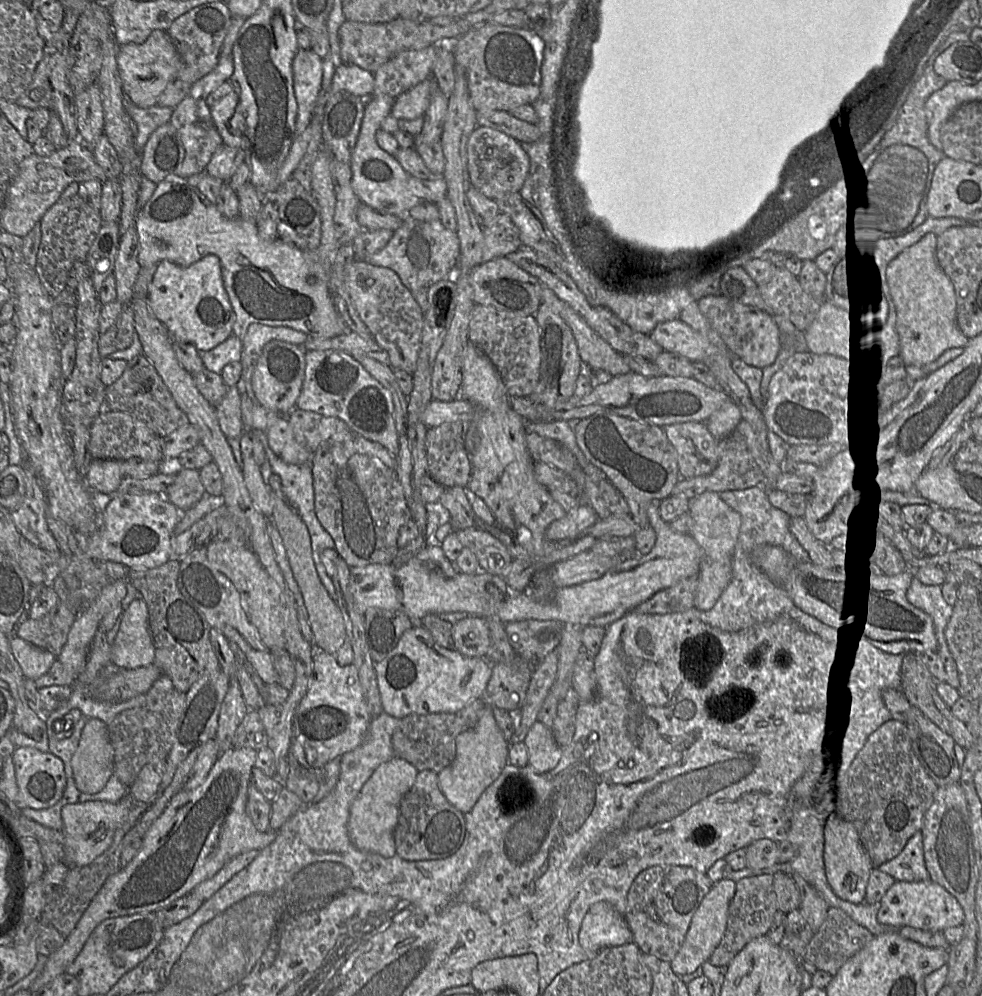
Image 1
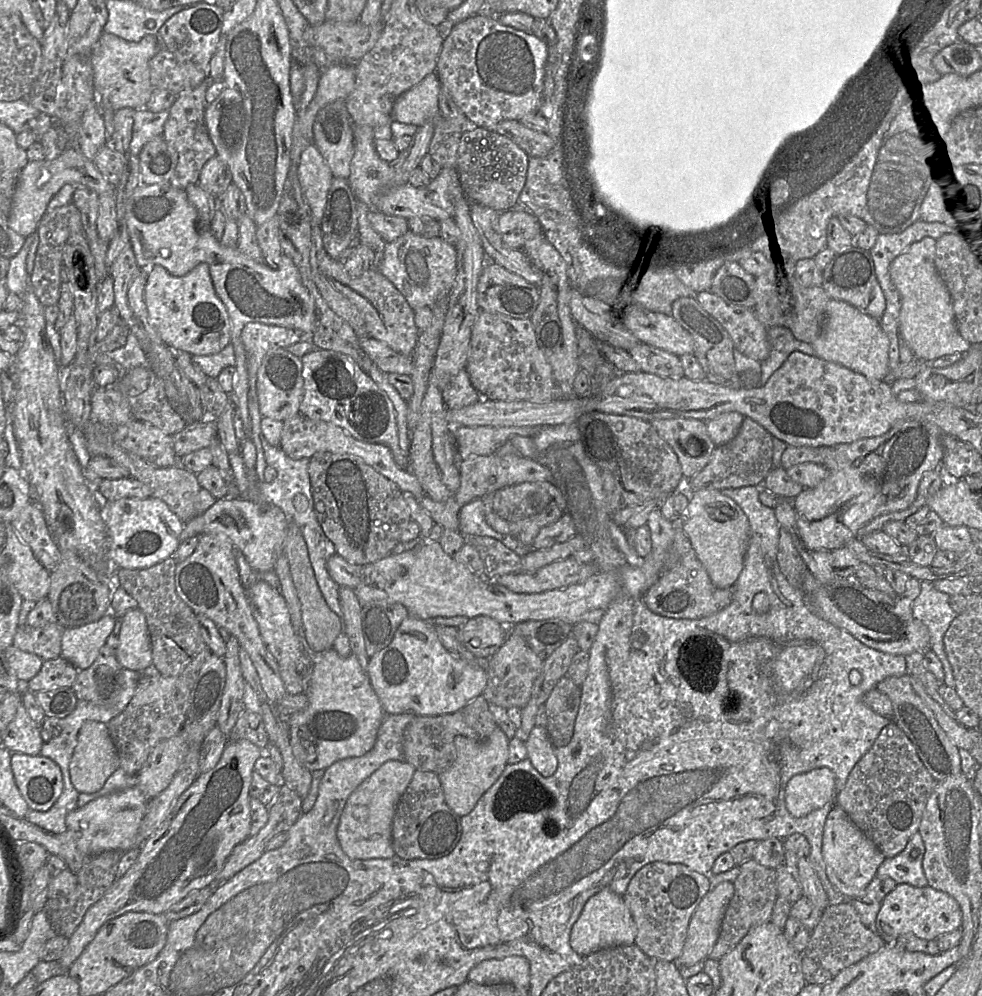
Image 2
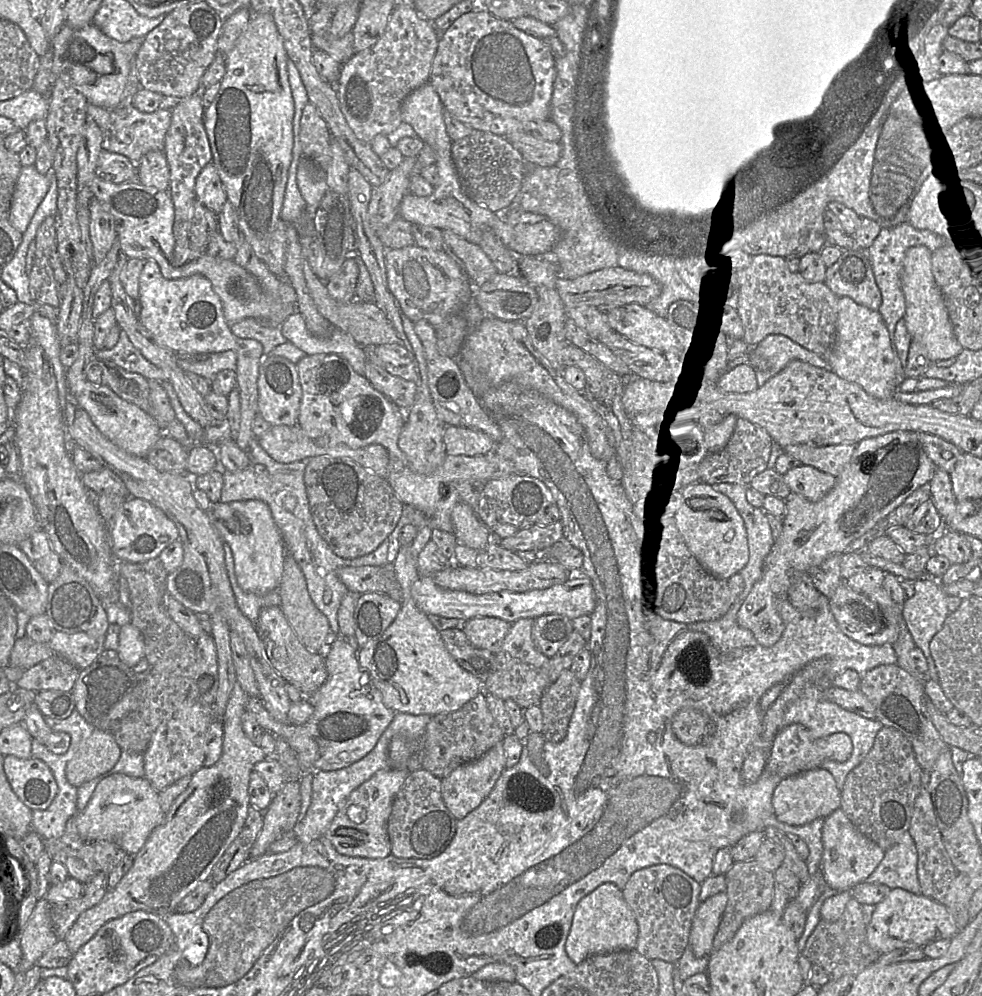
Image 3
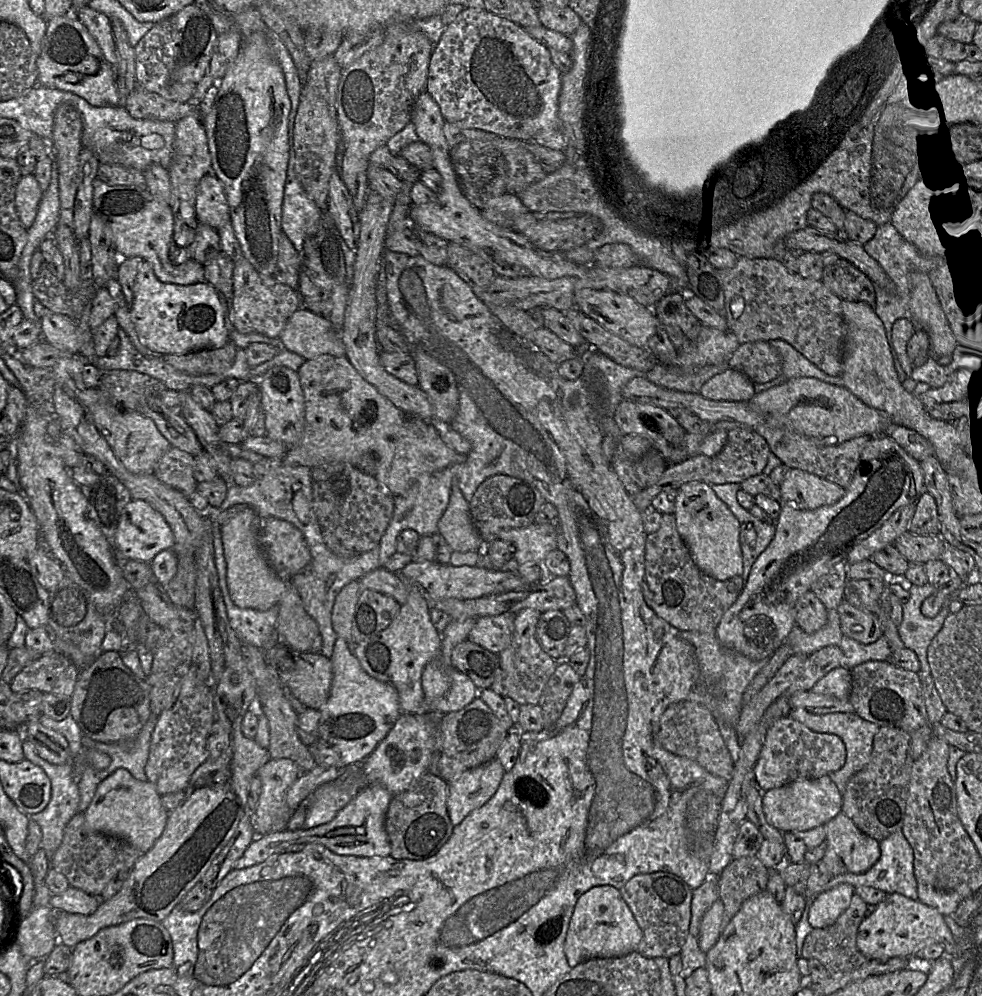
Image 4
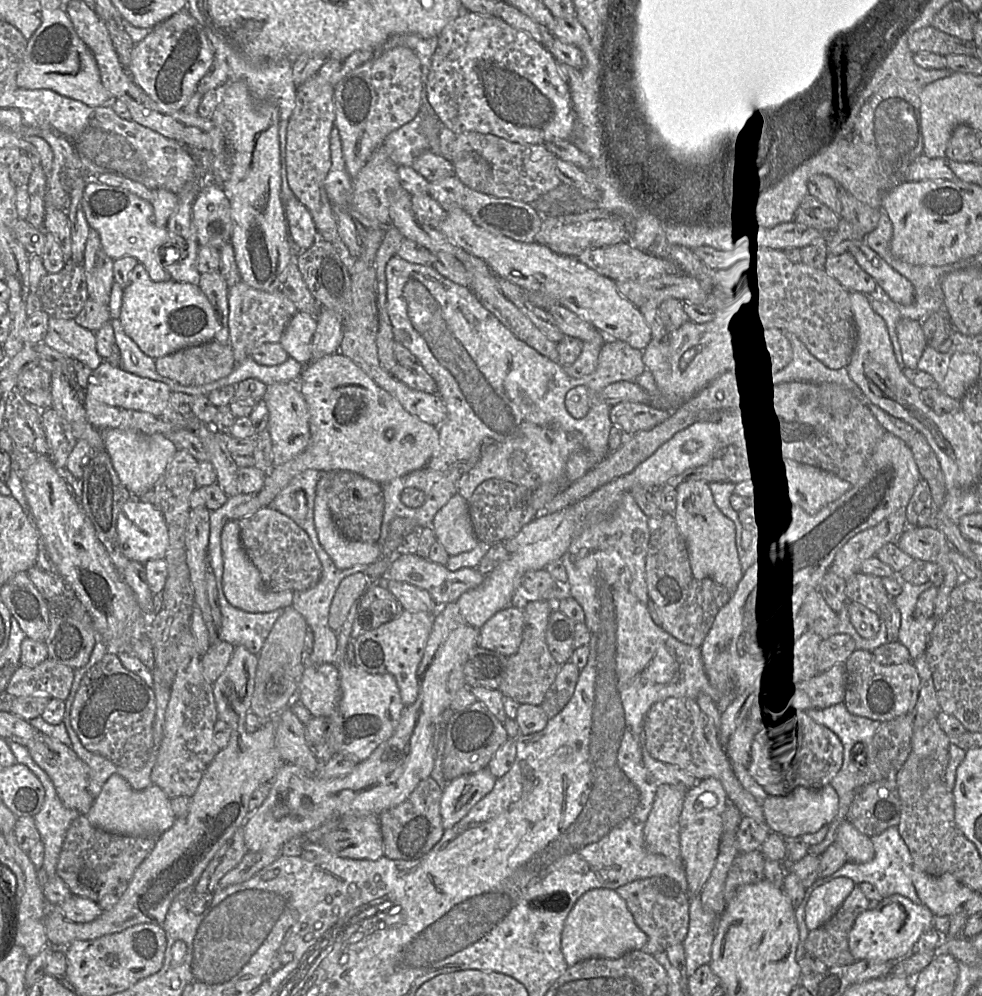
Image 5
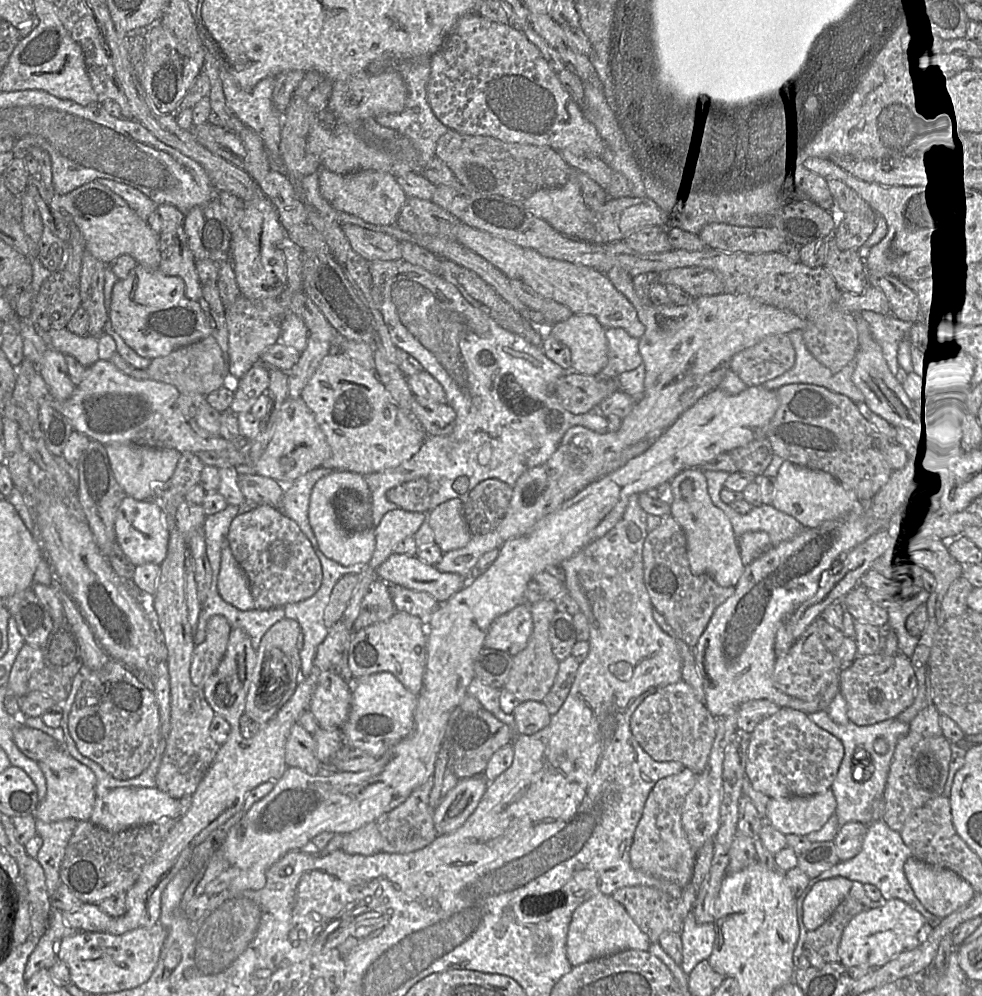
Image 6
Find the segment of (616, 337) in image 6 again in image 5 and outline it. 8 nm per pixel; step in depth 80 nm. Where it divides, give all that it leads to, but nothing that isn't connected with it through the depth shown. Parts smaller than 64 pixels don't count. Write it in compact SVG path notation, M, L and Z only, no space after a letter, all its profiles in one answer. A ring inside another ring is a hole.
M606 337L600 350L595 370L579 378L579 385L585 386L588 389L591 398L594 394L595 402L605 403L599 399L599 396L606 386L619 381L635 381L645 370L645 367L640 350L633 348L625 341Z

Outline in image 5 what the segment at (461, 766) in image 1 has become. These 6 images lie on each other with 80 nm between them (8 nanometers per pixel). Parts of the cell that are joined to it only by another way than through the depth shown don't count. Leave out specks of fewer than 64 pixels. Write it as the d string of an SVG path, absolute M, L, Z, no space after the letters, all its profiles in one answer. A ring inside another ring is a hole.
M484 768L448 782L440 804L444 829L451 829L464 818L493 789L496 779L488 768Z

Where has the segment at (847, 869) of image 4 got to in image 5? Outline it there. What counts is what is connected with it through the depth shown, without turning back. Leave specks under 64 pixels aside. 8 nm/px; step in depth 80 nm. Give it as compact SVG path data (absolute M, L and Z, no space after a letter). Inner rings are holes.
M848 819L839 825L835 841L846 853L848 862L866 863L875 856L871 837L859 832Z

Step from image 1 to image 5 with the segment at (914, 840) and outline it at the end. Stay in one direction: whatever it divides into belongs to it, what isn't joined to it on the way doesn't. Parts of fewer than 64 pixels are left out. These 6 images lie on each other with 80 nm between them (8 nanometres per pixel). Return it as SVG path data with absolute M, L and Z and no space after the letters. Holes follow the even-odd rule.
M889 827L881 834L872 836L871 841L875 849L875 856L871 861L866 863L847 862L832 875L825 878L818 878L814 881L813 888L819 887L838 877L847 877L851 878L855 884L861 884L863 882L873 884L883 897L900 894L909 898L915 904L921 905L922 902L912 882L914 861L908 846L900 835L898 827Z

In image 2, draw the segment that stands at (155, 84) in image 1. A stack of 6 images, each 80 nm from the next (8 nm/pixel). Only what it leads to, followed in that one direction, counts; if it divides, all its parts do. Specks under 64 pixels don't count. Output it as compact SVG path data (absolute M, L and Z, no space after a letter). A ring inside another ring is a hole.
M103 32L91 53L91 66L93 70L93 85L97 99L101 104L110 106L114 111L120 108L145 108L154 87L150 83L149 61L157 53L158 44L156 35L146 35L138 42L126 41L110 33Z

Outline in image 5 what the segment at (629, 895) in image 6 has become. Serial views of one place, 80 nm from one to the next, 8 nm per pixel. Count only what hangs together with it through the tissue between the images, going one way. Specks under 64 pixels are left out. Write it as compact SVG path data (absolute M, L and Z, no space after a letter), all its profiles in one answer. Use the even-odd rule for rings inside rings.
M666 876L635 880L616 889L626 905L636 925L647 935L647 943L640 949L653 955L664 952L669 946L683 943L689 923L689 896L675 880Z

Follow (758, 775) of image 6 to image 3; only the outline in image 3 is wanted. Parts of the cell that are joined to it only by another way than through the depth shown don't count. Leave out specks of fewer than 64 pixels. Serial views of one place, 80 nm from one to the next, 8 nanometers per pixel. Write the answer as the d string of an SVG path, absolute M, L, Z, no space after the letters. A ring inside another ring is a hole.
M789 724L776 734L765 765L766 773L773 773L785 779L809 770L821 768L825 761L845 762L852 752L851 738L837 732L822 738L814 738L801 724Z

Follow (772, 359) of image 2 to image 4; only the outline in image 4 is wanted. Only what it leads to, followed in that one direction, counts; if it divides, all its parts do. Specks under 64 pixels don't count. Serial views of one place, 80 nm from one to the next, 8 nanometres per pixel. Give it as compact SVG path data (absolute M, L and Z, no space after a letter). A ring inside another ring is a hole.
M780 339L768 342L782 357L782 372L778 377L769 382L763 384L754 383L756 393L799 377L813 377L830 384L843 385L841 374L829 375L825 373L788 342Z

